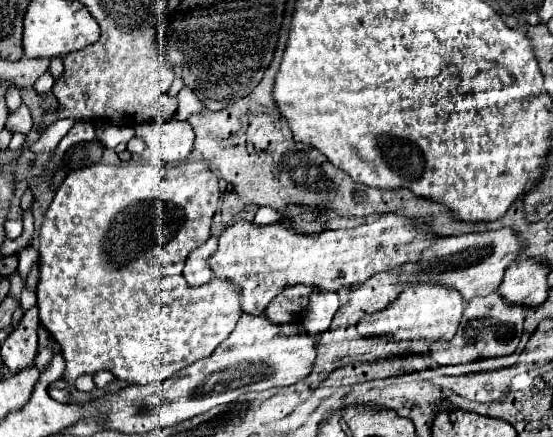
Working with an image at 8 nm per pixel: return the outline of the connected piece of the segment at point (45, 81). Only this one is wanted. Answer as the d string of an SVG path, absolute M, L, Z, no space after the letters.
M51 73L49 75L41 75L39 81L35 83L35 91L41 93L41 95L49 95L53 91L53 83L55 83L55 79L53 79Z

